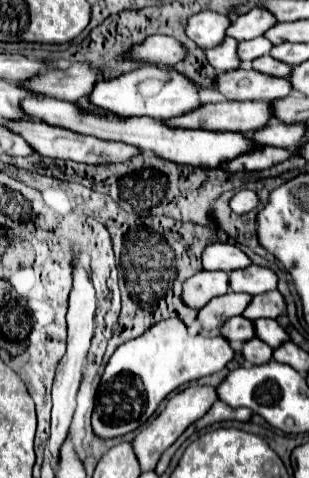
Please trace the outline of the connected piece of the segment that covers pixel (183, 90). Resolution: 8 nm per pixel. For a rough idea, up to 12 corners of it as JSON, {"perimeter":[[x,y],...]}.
{"perimeter":[[141,66],[97,80],[93,106],[171,120],[203,106],[177,70]]}

